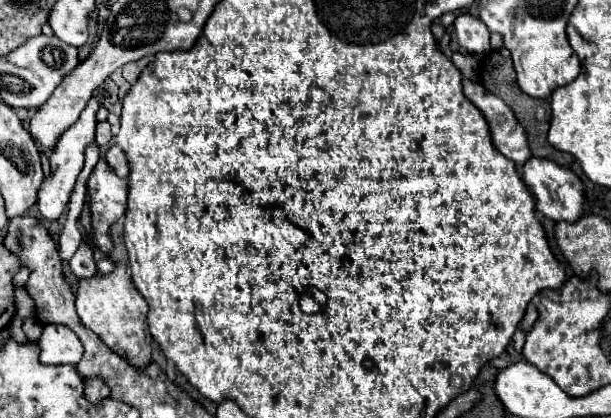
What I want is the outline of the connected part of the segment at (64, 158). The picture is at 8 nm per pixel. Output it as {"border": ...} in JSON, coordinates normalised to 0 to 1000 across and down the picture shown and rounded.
{"border":[[[177,222],[154,227],[154,232],[144,242],[141,261],[134,266],[131,285],[98,328],[95,347],[92,347],[88,361],[82,366],[82,404],[85,404],[85,414],[82,414],[79,428],[72,428],[72,438],[69,438],[65,457],[62,457],[62,500],[65,500],[65,510],[69,510],[72,524],[88,529],[88,524],[95,524],[95,519],[101,514],[101,505],[108,500],[108,490],[111,490],[111,481],[115,481],[115,467],[118,467],[118,452],[121,452],[121,443],[124,443],[124,428],[128,428],[128,419],[131,419],[131,409],[134,409],[134,400],[137,400],[137,356],[141,356],[147,342],[154,342],[154,323],[157,323],[157,270],[160,270],[160,261],[167,256],[167,242],[170,242],[173,232],[177,232]]]}

